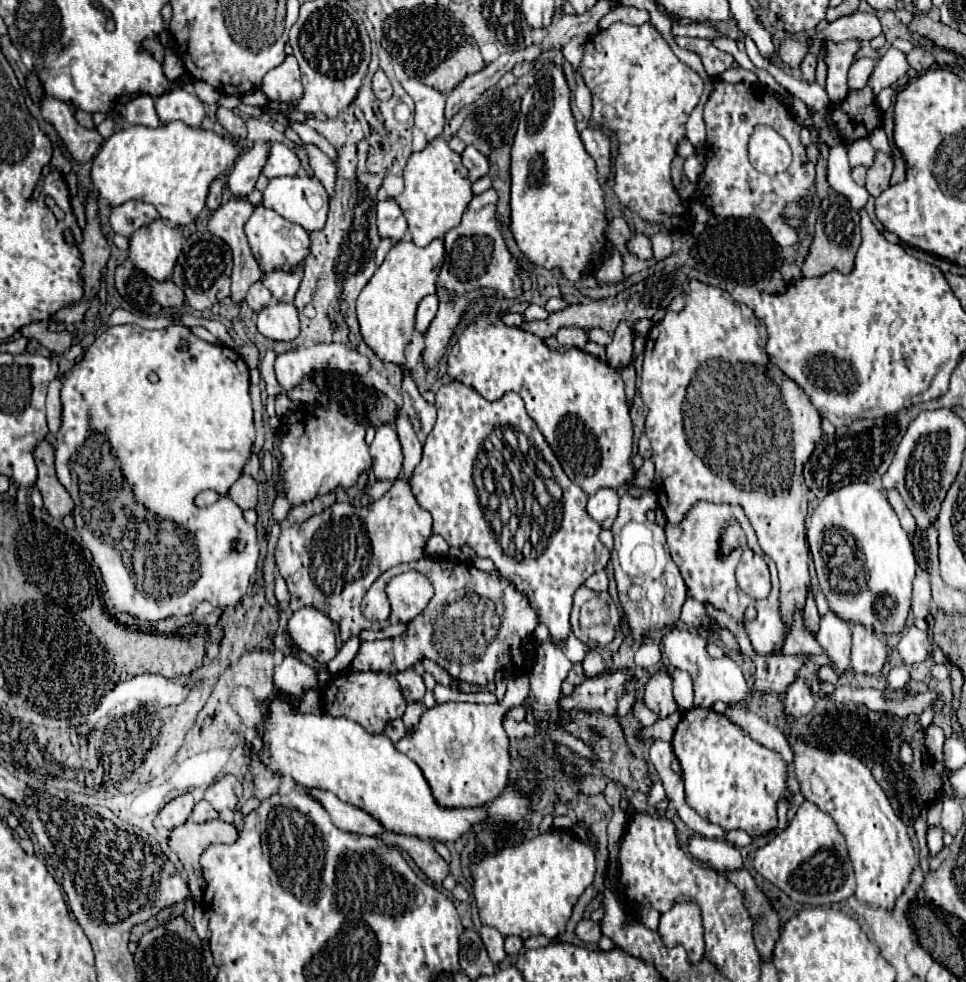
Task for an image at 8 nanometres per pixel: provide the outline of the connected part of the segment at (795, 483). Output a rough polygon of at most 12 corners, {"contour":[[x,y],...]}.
{"contour":[[691,281],[639,393],[667,521],[741,505],[791,627],[811,585],[805,393]]}

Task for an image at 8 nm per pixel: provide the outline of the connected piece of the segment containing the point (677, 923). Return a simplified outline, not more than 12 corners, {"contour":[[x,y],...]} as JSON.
{"contour":[[695,903],[661,915],[663,945],[683,945],[691,965],[703,959]]}

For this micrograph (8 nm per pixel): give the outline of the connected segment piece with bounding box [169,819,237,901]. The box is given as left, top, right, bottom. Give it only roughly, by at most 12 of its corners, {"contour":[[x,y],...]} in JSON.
{"contour":[[219,819],[187,821],[171,831],[169,847],[187,871],[195,901],[203,897],[201,853],[233,843],[237,829]]}

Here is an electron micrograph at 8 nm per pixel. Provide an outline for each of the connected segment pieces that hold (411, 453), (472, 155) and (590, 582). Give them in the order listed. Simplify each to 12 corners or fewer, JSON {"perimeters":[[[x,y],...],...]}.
{"perimeters":[[[405,413],[397,415],[395,431],[405,461],[403,477],[411,479],[421,461],[421,447]],[[469,145],[463,151],[463,165],[469,171],[469,181],[489,173],[487,159]],[[604,570],[593,573],[585,585],[593,591],[608,590],[609,581]]]}

